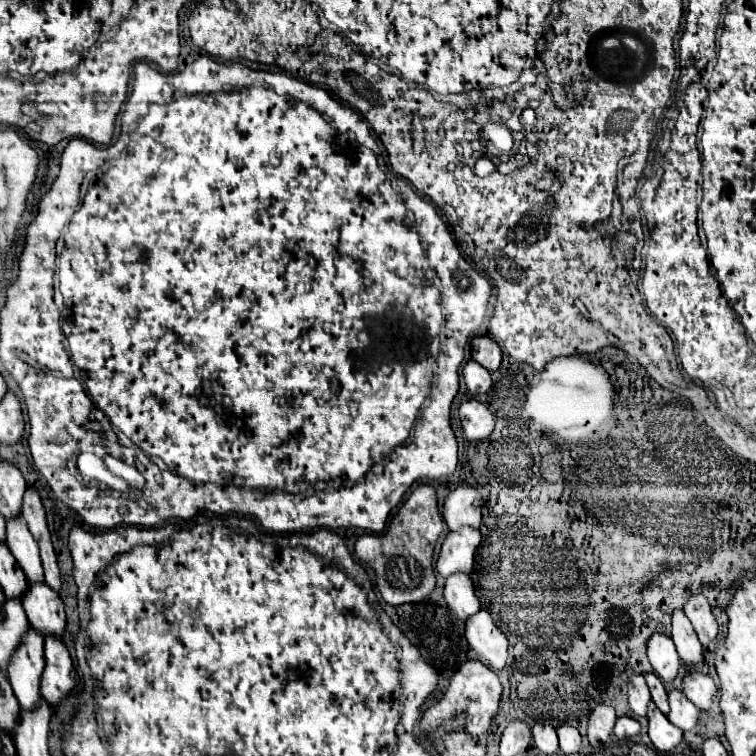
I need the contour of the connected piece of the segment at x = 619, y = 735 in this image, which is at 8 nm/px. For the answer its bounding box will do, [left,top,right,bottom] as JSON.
[614,717,640,741]

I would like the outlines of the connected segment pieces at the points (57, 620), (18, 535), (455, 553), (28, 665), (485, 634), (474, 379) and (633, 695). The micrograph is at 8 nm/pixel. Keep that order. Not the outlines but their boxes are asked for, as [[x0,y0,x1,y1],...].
[[22,583,66,637],[6,515,44,581],[436,527,482,577],[8,629,44,709],[466,609,508,671],[464,361,492,395],[628,675,652,717]]

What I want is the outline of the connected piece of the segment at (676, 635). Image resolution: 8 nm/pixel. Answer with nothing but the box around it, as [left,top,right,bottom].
[670,609,702,669]

